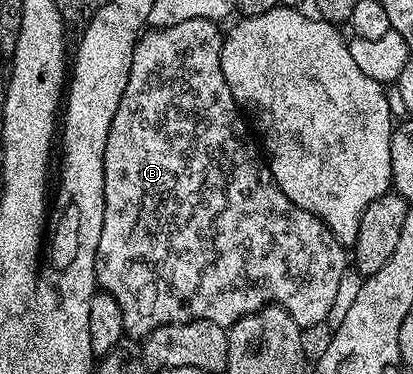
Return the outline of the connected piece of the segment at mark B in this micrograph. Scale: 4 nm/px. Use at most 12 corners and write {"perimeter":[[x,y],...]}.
{"perimeter":[[209,19],[148,28],[95,280],[142,339],[349,268],[277,187]]}

